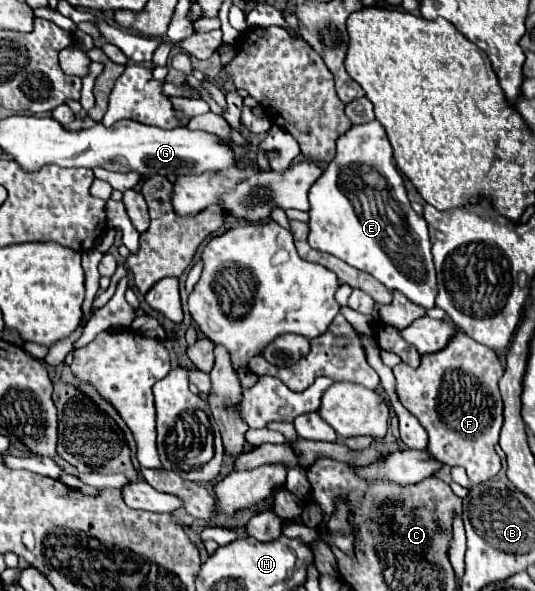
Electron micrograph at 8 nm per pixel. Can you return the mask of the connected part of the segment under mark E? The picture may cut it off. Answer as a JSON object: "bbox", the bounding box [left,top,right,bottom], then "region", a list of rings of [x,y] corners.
{"bbox":[308,120,438,308],"region":[[[378,120],[370,124],[354,124],[346,134],[336,140],[336,156],[308,192],[310,198],[310,236],[308,242],[314,250],[328,252],[356,270],[364,270],[380,280],[388,290],[402,292],[408,300],[422,308],[434,308],[438,296],[436,270],[430,254],[428,226],[418,216],[406,196],[404,180],[394,164],[392,148],[384,126]]]}

